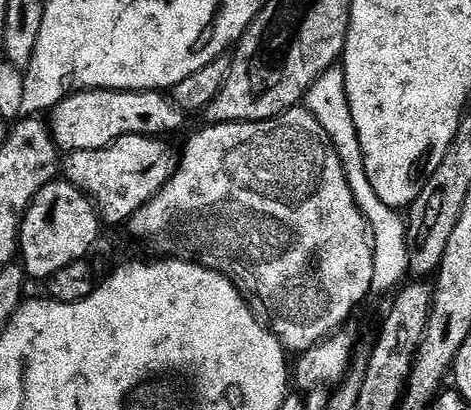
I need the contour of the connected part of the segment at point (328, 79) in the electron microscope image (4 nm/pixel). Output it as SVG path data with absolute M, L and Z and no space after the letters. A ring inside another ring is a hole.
M341 66L329 67L311 85L304 100L304 107L312 117L316 117L316 121L320 121L321 131L328 137L334 152L340 157L356 205L364 213L374 236L374 287L382 291L388 290L389 287L397 288L408 275L408 223L403 216L402 219L398 216L401 214L395 208L384 205L384 201L376 197L376 189L372 189L372 181L368 181L368 173L364 169L364 153L360 149L360 137L356 133L356 121L352 121L352 109L348 109L346 75Z

